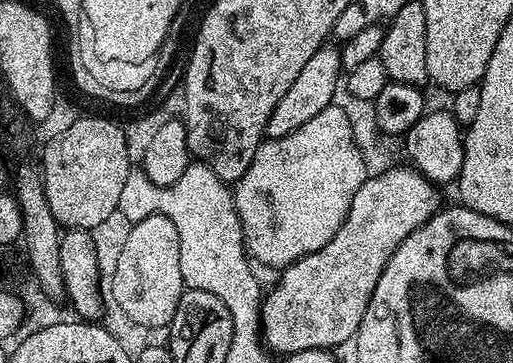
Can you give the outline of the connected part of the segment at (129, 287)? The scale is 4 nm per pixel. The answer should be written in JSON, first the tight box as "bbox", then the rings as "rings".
{"bbox":[109,213,186,328],"rings":[[[154,213],[135,221],[129,228],[112,270],[109,297],[119,303],[133,322],[148,328],[169,327],[186,289],[180,272],[176,226],[166,215]]]}

